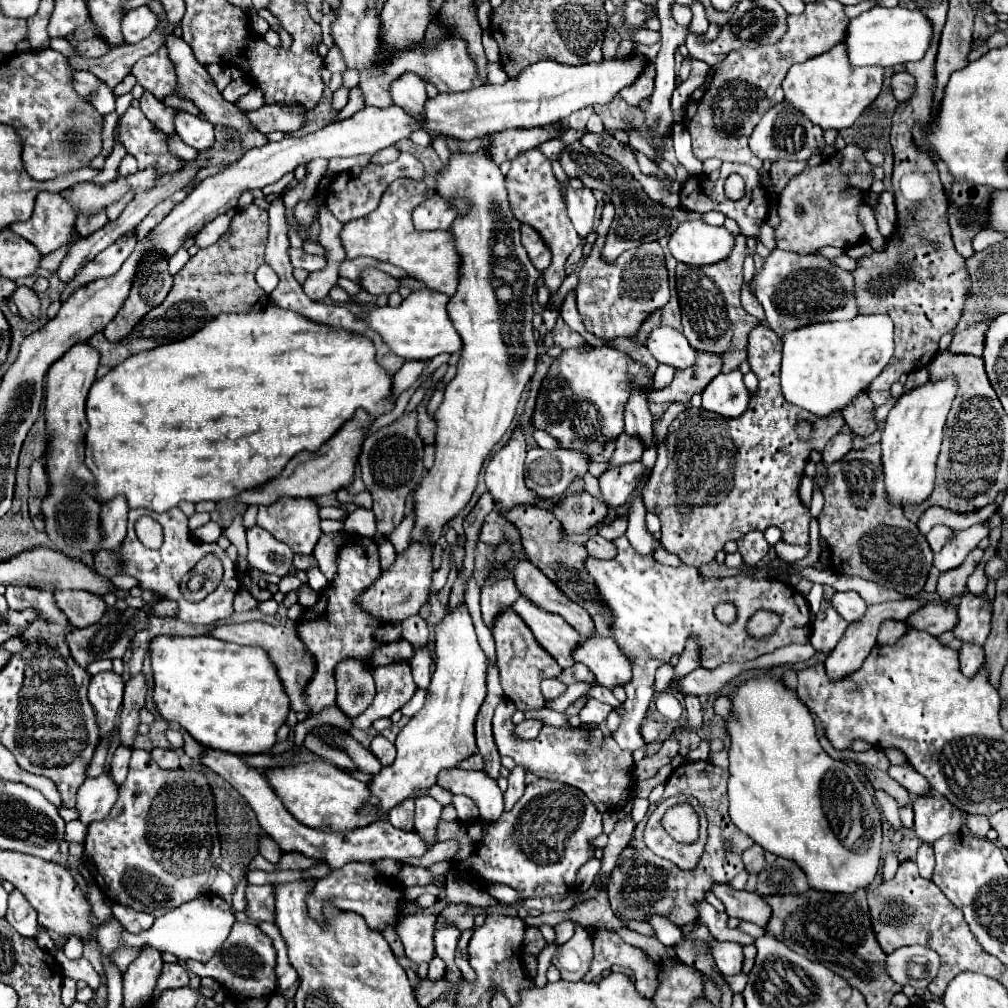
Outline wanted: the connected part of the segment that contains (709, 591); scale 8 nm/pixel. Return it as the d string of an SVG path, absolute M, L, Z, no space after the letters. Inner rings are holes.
M619 537L615 541L619 553L611 561L587 559L587 571L595 579L603 603L613 611L613 639L619 649L627 655L633 665L633 679L625 685L627 701L623 703L623 717L613 733L613 739L621 749L635 751L643 747L639 735L639 723L645 719L645 711L655 697L653 683L655 671L669 663L673 655L685 651L689 637L699 637L701 645L701 667L715 669L723 663L741 663L751 661L767 651L775 651L791 643L809 643L811 637L811 613L805 597L797 593L789 583L779 579L751 579L745 575L727 577L721 581L699 581L695 567L665 567L659 565L651 555L639 555L627 541ZM721 601L731 601L737 607L737 621L733 625L721 625L713 609ZM757 611L771 611L781 617L777 631L765 639L755 639L747 633L747 621Z

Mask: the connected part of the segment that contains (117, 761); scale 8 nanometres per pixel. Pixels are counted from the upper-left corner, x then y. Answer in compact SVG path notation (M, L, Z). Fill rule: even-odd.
M117 747L115 755L113 755L113 763L111 763L111 775L117 783L123 783L125 781L125 775L127 775L127 767L129 767L129 757L131 757L131 747Z

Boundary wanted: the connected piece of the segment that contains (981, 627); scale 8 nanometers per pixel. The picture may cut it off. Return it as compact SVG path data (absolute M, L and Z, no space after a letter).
M965 593L959 603L959 625L953 629L953 633L963 643L973 641L983 645L991 631L991 609L993 605L989 603L987 593L983 595Z

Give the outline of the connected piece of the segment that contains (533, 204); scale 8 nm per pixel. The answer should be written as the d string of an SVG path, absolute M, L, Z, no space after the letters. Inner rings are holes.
M539 149L525 151L511 161L511 169L507 173L507 193L509 193L509 205L511 205L513 215L521 223L527 223L533 229L537 229L553 253L553 263L549 269L543 271L543 281L549 287L549 291L555 293L565 279L567 257L583 241L579 239L577 231L573 229L571 219L567 217L567 207L561 195L561 185L555 179L553 169L547 165L547 157Z

